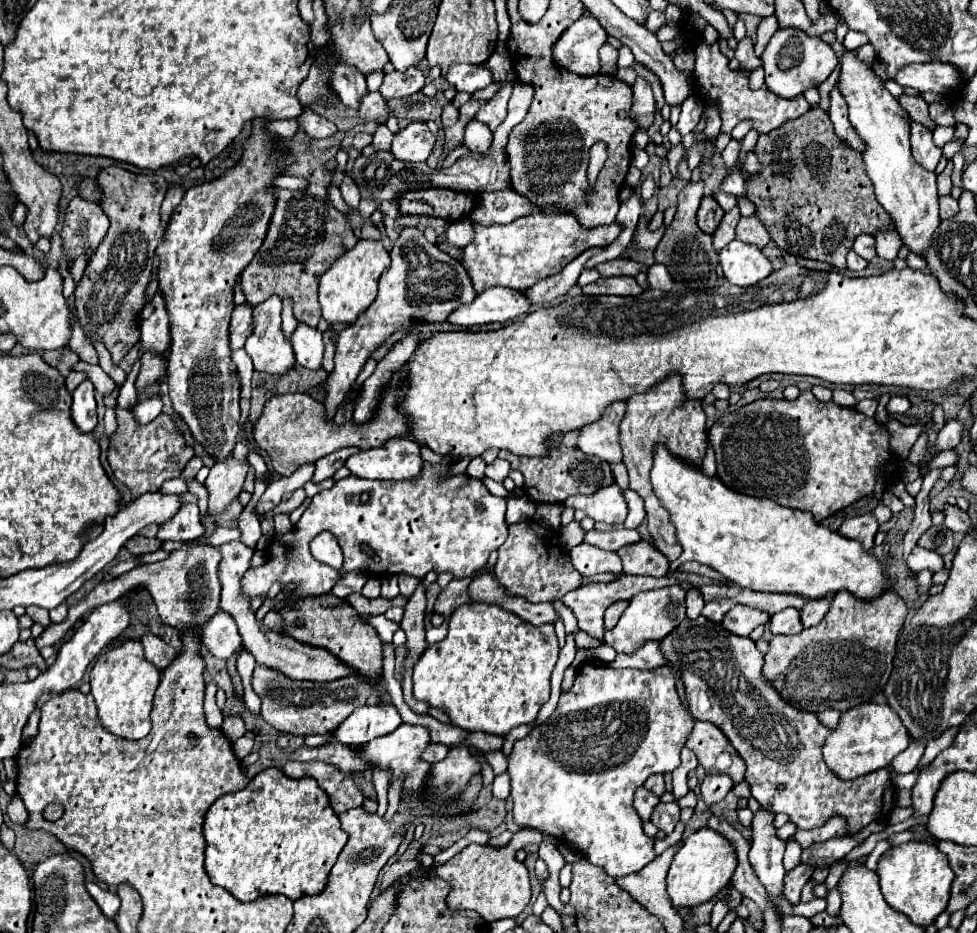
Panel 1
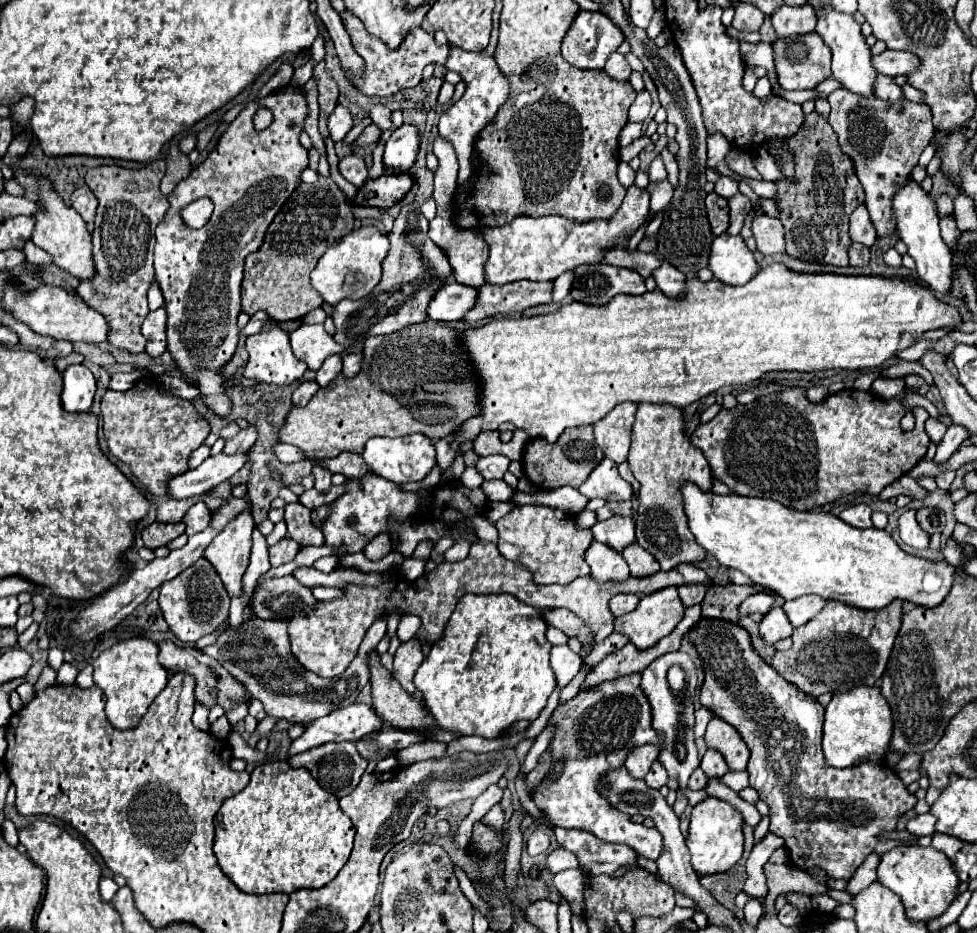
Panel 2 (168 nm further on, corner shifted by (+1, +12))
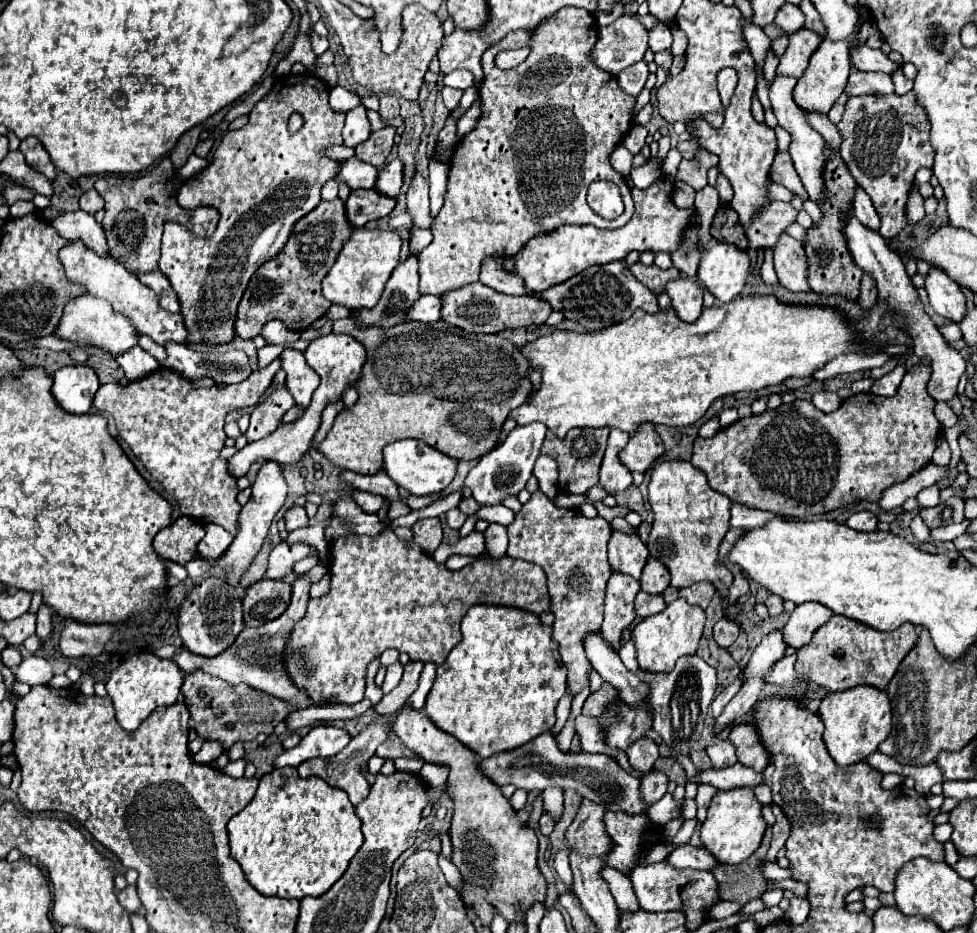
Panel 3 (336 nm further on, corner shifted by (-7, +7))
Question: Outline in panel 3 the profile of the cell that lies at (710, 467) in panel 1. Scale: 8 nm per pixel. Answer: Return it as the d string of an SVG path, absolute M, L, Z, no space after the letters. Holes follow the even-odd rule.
M732 503L730 507L730 525L732 527L740 527L740 529L750 529L750 527L760 527L766 521L770 521L776 513L770 511L758 511L758 509L750 509L748 505L742 503Z

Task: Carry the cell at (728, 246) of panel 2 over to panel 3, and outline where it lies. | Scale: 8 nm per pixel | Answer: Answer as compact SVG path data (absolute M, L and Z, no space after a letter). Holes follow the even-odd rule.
M714 243L704 261L700 261L698 277L704 287L720 301L728 303L740 297L750 275L750 257L734 243Z

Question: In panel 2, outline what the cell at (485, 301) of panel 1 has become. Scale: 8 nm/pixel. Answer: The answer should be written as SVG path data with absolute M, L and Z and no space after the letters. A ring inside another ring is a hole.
M448 282L428 304L428 318L440 322L460 320L476 304L476 288Z

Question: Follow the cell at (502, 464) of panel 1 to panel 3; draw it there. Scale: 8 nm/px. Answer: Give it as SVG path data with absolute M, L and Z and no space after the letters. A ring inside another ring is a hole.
M540 423L516 427L500 447L486 453L478 461L478 465L472 467L472 471L468 473L468 477L464 481L464 487L472 489L472 495L480 505L498 505L504 497L518 495L518 491L524 489L526 481L532 475L532 467L540 455L540 445L544 441L546 431L548 431L546 425L540 425Z

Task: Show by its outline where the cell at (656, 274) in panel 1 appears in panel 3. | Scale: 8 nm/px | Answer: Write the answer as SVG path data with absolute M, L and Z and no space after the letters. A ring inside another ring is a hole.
M680 277L666 285L672 307L682 321L692 323L702 313L702 289L688 277Z

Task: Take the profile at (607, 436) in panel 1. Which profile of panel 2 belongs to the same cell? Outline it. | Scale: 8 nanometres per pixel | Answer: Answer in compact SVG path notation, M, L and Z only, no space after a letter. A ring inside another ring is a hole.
M624 402L616 406L598 424L594 424L596 444L602 448L604 456L608 456L616 464L622 464L628 458L630 432L632 432L636 408L638 406L632 402Z

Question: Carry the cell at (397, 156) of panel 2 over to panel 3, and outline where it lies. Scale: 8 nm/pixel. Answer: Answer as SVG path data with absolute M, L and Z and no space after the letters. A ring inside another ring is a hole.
M398 157L392 159L384 169L380 169L376 189L388 197L396 197L402 189L402 177L404 177L402 171L404 171L404 163Z

